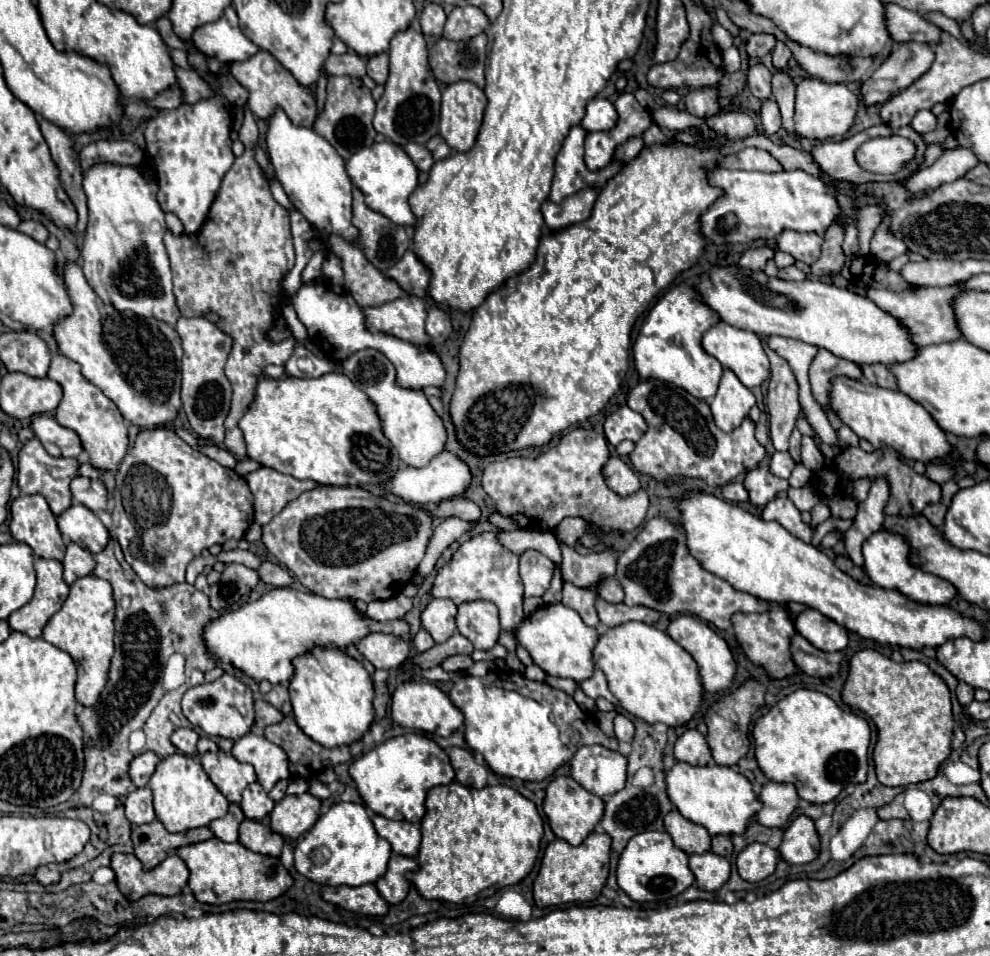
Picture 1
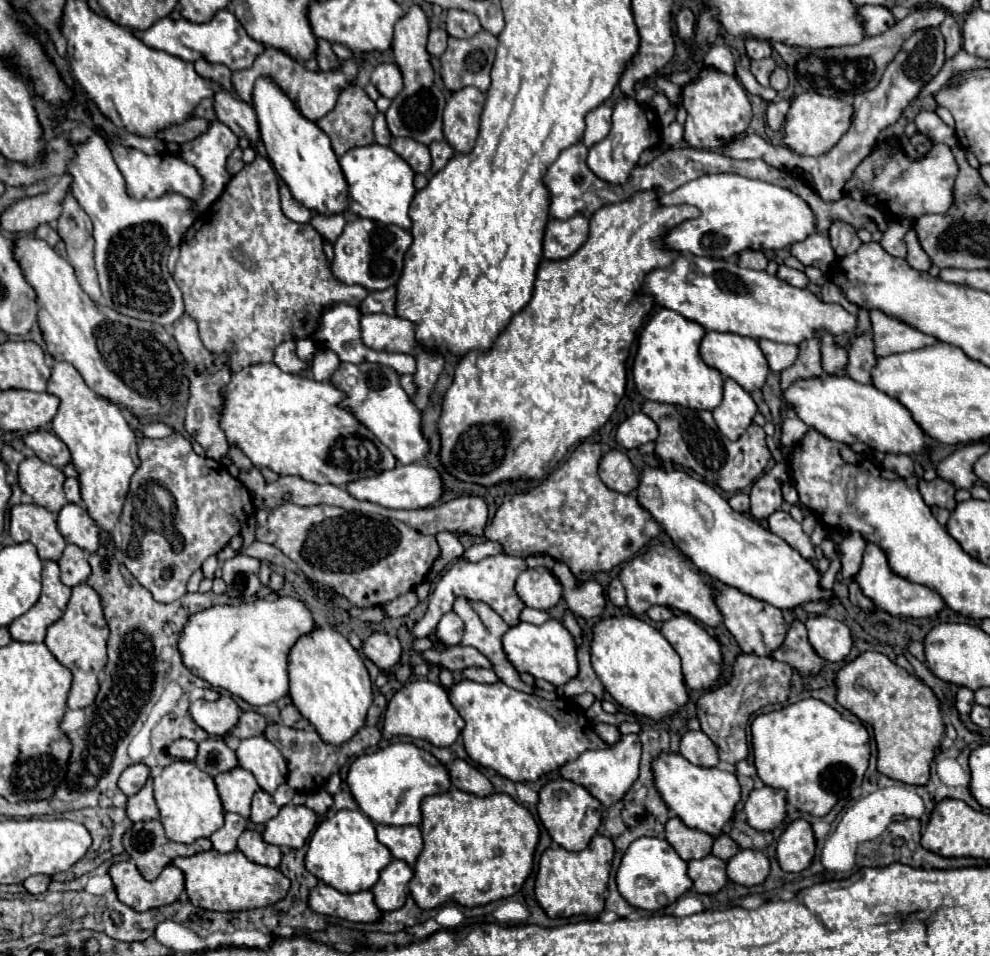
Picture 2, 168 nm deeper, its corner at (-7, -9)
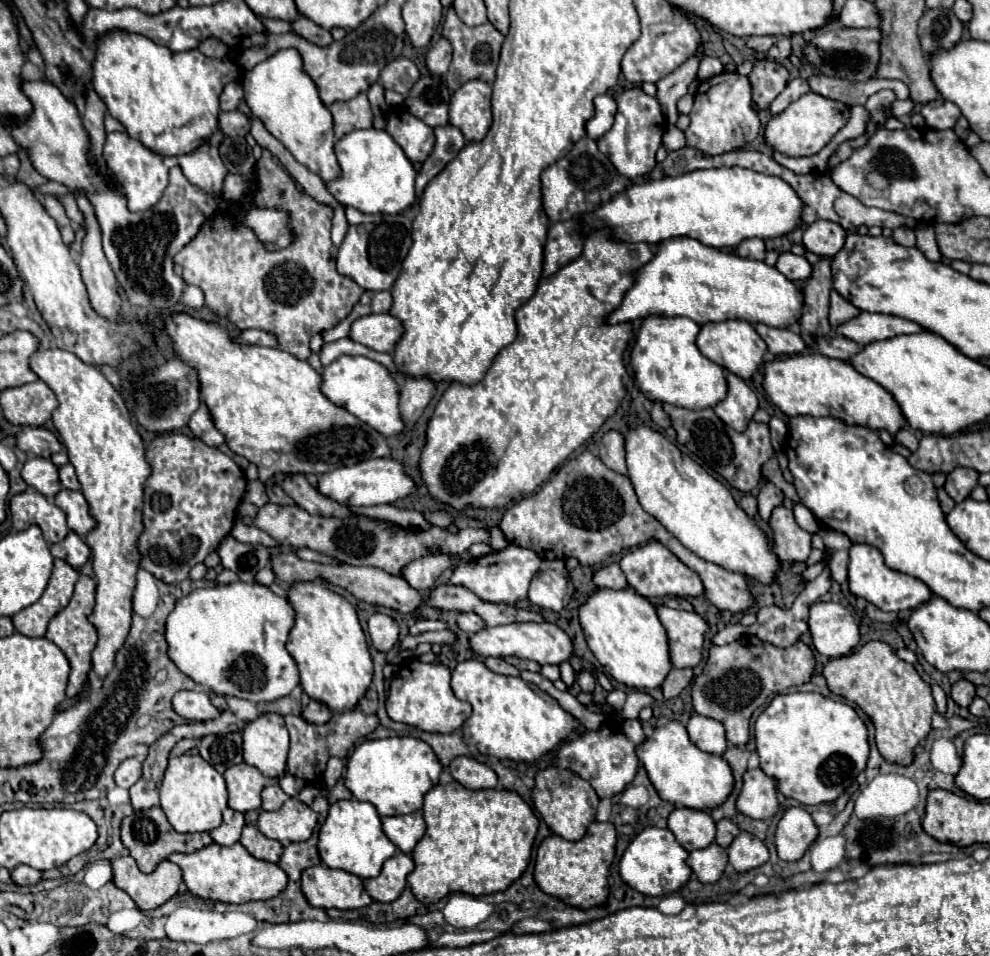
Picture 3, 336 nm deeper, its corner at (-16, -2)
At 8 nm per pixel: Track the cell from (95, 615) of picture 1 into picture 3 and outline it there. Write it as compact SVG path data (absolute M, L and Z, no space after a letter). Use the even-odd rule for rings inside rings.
M80 575L78 583L74 587L74 595L72 595L70 603L50 619L48 631L44 635L52 643L56 643L60 647L60 651L66 655L66 659L70 661L70 679L68 679L68 691L66 691L68 697L76 697L80 693L80 689L84 687L86 675L90 671L90 653L92 653L92 649L96 647L96 641L98 641L96 629L88 621L88 617L90 617L90 613L94 609L94 593L96 593L94 579L86 577L86 575Z

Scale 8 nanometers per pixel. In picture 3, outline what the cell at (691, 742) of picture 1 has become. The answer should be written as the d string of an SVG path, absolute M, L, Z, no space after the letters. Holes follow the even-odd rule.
M692 713L686 729L688 729L690 741L706 753L722 755L728 747L728 741L724 735L724 725L720 725L720 721L716 721L716 719Z

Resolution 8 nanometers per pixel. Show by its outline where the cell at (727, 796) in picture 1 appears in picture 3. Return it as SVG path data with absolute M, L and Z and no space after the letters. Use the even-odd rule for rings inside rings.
M668 721L666 725L654 727L652 735L648 735L636 747L636 755L642 761L648 779L658 791L660 799L674 805L680 803L690 809L710 811L722 805L734 787L734 777L728 763L722 757L704 753L696 745L692 745L686 727L680 721Z

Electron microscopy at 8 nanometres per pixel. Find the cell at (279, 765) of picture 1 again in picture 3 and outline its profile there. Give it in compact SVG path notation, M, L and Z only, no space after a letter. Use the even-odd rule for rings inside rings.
M262 713L250 721L244 731L244 761L256 767L264 777L282 777L286 773L288 731L284 717L278 713Z

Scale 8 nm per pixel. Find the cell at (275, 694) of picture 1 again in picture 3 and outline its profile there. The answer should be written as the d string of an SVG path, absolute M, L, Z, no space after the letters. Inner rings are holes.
M310 701L310 703L304 707L302 717L304 717L308 723L326 723L326 721L330 721L332 711L330 711L324 703L320 703L320 701Z

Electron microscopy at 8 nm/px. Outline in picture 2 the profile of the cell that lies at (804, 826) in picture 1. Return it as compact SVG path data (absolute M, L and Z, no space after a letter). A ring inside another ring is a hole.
M795 820L777 842L777 860L785 872L801 872L815 856L815 836L807 820Z

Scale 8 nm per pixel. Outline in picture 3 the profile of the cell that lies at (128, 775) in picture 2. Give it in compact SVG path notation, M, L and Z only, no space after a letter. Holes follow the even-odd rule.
M124 759L114 773L116 785L122 789L130 789L140 779L140 765L142 763L136 759Z

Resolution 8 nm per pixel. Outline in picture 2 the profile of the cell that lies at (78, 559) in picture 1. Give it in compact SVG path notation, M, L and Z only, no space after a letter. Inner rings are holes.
M69 544L65 548L65 552L57 560L57 564L61 568L61 580L69 588L87 582L87 578L91 576L91 566L89 566L83 550L77 548L77 546L73 546L73 544Z

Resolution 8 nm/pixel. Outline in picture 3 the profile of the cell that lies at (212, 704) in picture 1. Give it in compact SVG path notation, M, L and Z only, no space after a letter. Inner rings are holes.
M204 691L174 693L172 709L188 721L208 721L208 719L220 715L220 711L210 703L210 697Z

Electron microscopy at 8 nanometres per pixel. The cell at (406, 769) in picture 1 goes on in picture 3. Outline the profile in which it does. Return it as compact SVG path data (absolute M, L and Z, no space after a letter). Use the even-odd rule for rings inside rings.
M388 737L360 743L346 765L344 785L358 801L368 801L380 817L422 809L424 795L438 783L442 765L432 747L414 737Z

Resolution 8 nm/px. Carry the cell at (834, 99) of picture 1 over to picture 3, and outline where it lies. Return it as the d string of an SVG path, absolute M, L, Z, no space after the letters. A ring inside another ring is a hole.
M810 91L804 97L800 97L798 101L794 101L788 109L784 109L782 113L774 115L768 121L764 129L764 141L768 147L772 147L772 151L778 151L786 157L814 155L848 123L848 117L850 117L848 105L820 97L818 93Z

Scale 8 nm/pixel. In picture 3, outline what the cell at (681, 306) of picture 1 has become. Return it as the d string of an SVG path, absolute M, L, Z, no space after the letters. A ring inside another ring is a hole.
M646 317L632 353L630 365L636 383L646 399L678 405L684 409L714 407L726 397L726 375L720 365L706 359L696 347L696 333L700 327L688 317Z

